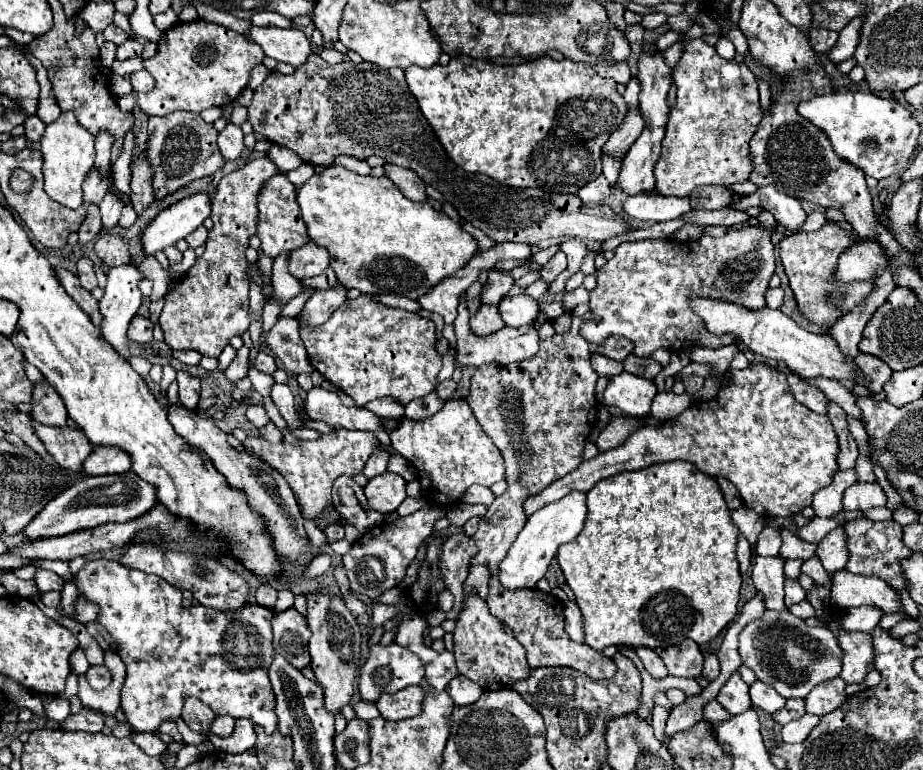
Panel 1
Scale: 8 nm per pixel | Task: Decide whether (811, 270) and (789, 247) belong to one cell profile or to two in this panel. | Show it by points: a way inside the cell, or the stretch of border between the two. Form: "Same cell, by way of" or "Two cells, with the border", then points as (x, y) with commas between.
Same cell, by way of (804, 268)

